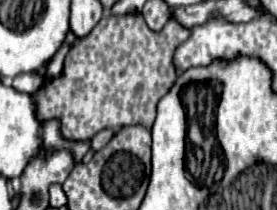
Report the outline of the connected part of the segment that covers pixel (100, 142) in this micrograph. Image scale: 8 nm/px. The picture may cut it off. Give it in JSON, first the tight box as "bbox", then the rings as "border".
{"bbox":[90,130,112,152],"border":[[[102,130],[102,132],[98,132],[92,140],[90,140],[90,148],[94,150],[94,152],[98,152],[100,148],[104,148],[106,146],[106,142],[112,138],[112,132],[110,130]]]}

